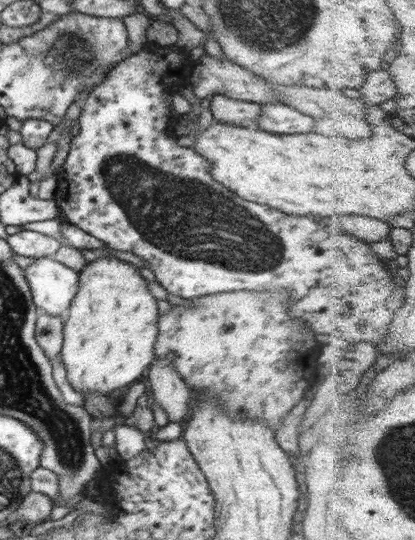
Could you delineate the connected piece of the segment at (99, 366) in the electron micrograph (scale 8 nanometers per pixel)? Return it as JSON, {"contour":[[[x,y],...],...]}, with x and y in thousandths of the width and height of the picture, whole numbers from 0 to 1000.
{"contour":[[[255,474],[210,485],[190,504],[188,541],[169,561],[152,598],[147,665],[161,685],[161,704],[178,722],[195,726],[202,739],[202,724],[263,733],[280,720],[318,713],[373,667],[373,633],[383,619],[381,563],[333,498],[318,487]]]}

